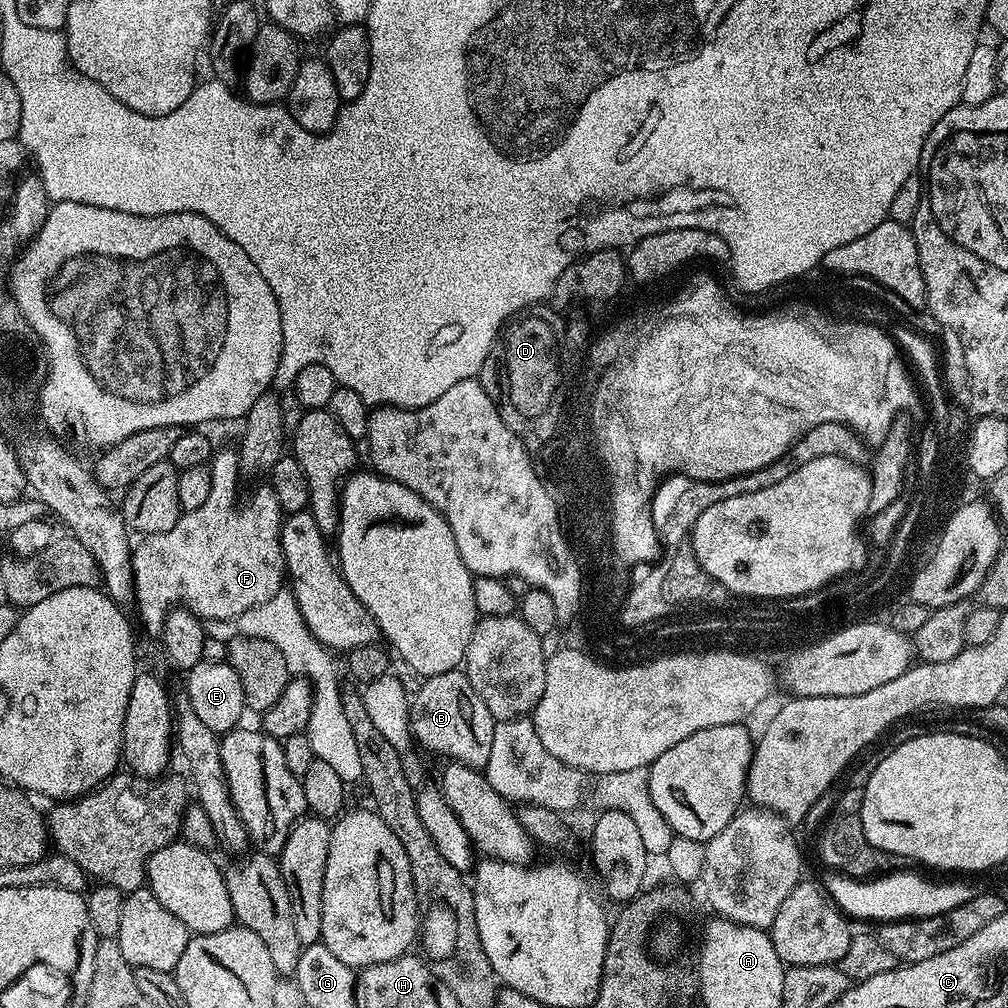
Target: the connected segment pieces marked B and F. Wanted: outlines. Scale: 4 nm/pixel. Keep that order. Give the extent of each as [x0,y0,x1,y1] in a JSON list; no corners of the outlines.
[[410,670,497,770],[131,447,286,637]]

